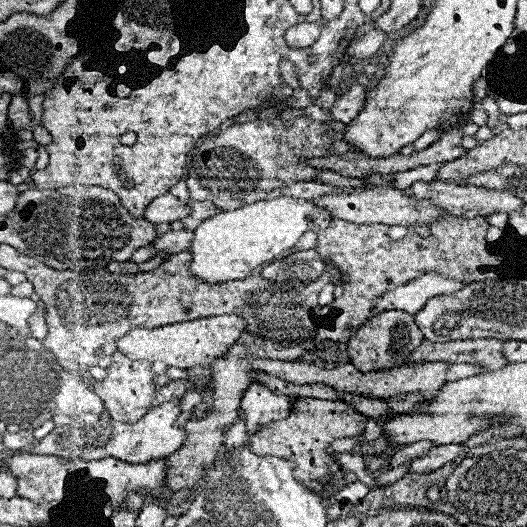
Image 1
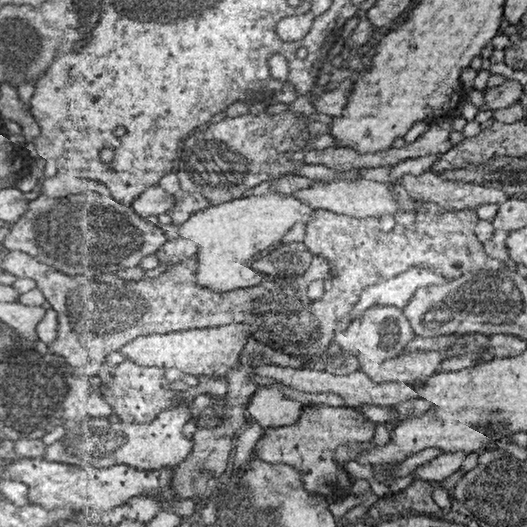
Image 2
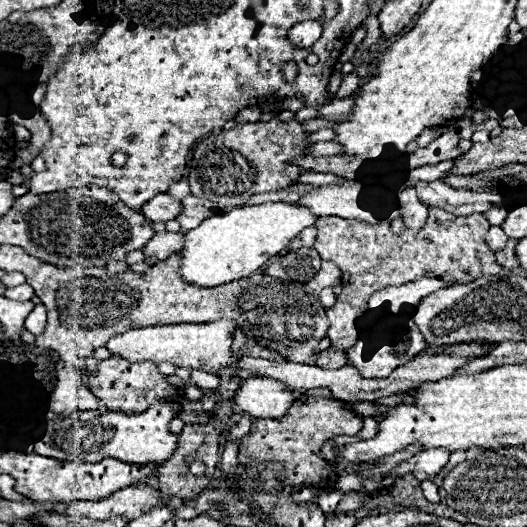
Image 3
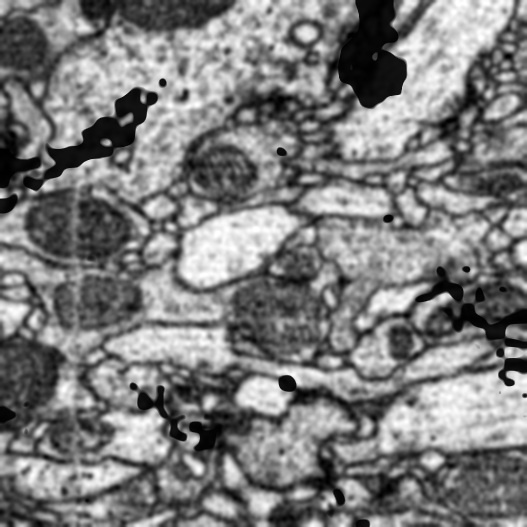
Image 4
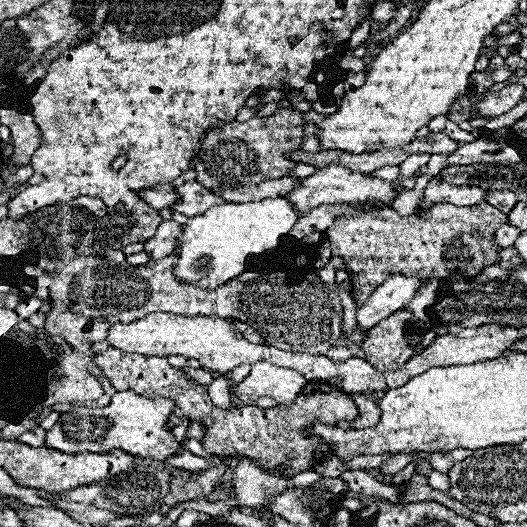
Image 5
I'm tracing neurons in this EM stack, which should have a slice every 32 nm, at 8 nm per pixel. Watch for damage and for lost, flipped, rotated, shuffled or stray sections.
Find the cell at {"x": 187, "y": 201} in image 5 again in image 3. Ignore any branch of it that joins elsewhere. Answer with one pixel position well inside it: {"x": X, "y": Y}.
{"x": 196, "y": 209}

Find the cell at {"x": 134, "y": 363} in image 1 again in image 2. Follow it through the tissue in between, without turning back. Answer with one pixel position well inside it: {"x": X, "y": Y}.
{"x": 138, "y": 396}

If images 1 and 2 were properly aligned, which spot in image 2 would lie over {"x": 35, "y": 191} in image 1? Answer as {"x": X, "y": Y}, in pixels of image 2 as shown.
{"x": 46, "y": 198}

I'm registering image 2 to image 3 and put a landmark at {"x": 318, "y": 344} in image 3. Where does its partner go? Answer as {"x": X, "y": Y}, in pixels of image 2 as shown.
{"x": 329, "y": 351}

